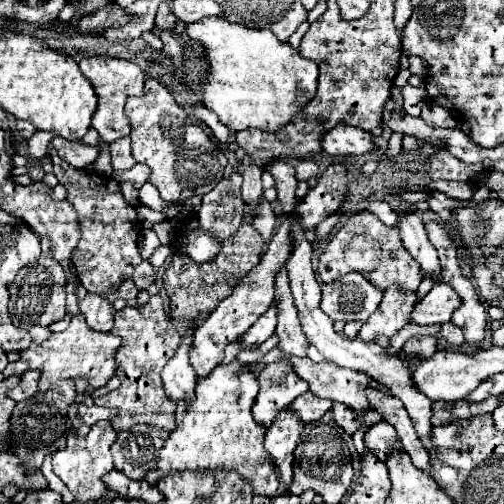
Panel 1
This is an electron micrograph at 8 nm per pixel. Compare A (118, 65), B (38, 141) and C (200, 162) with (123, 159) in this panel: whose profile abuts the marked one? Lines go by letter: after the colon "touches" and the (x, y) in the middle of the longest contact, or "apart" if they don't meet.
A: touches (119, 138)
B: apart
C: touches (130, 150)

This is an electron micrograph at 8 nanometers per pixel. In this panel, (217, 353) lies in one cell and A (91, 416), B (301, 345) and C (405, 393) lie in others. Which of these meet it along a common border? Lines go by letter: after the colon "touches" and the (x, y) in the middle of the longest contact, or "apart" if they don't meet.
A: apart
B: touches (276, 282)
C: touches (289, 256)

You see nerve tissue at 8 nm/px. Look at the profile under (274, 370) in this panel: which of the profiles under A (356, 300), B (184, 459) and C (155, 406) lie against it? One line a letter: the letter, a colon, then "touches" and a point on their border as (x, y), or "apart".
A: apart
B: touches (254, 403)
C: apart

